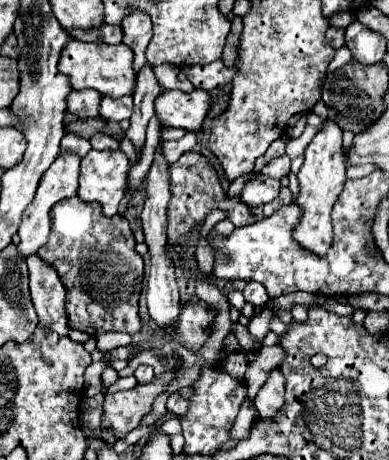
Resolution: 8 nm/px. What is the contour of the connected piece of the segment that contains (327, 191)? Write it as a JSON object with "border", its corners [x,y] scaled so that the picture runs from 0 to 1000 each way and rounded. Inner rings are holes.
{"border":[[[835,263],[835,272],[820,280],[820,289],[805,298],[805,307],[784,324],[784,354],[774,372],[763,376],[774,420],[763,428],[763,446],[779,454],[774,485],[758,493],[753,515],[794,546],[815,554],[835,554],[856,524],[851,502],[851,454],[882,415],[882,402],[892,393],[892,354],[887,354],[887,324],[882,324],[882,285],[856,267]]]}

